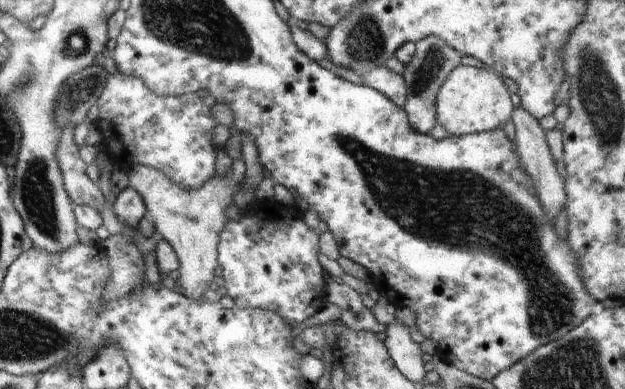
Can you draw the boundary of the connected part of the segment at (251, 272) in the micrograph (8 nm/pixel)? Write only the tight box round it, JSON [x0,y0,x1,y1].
[218,197,329,326]

